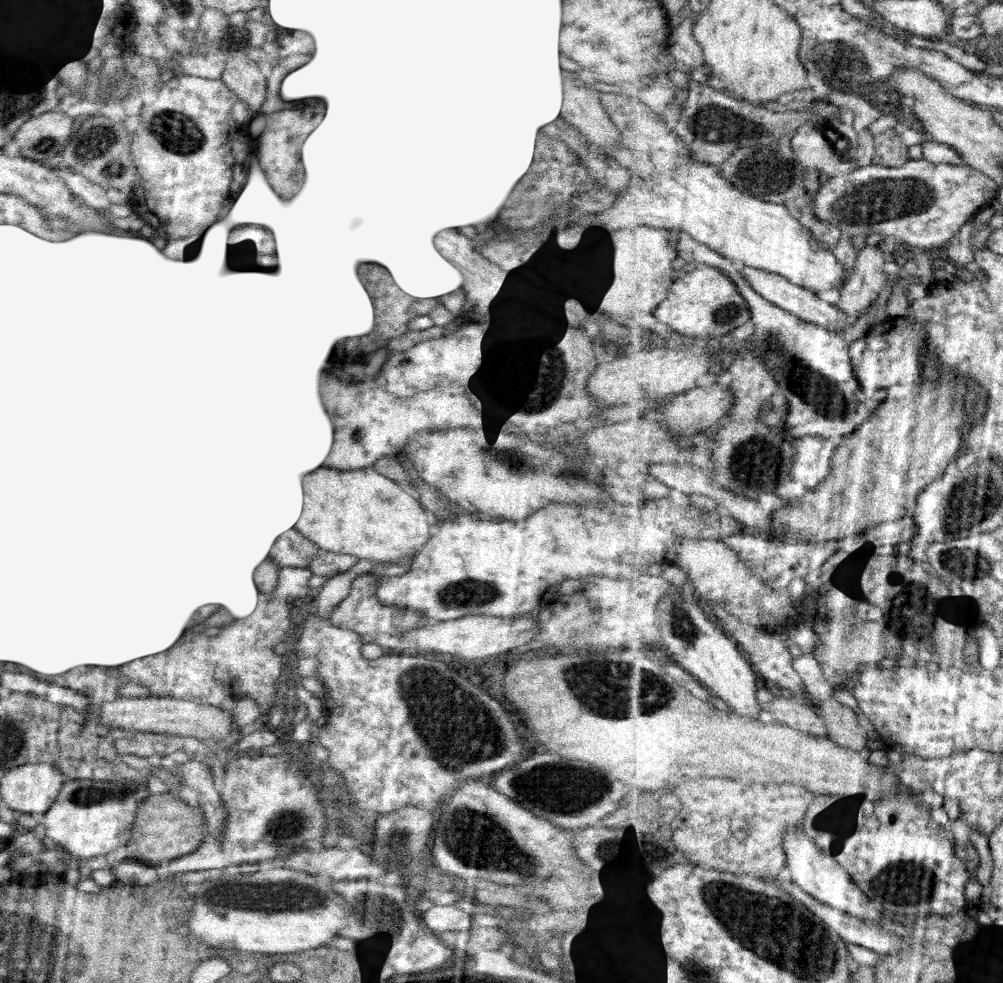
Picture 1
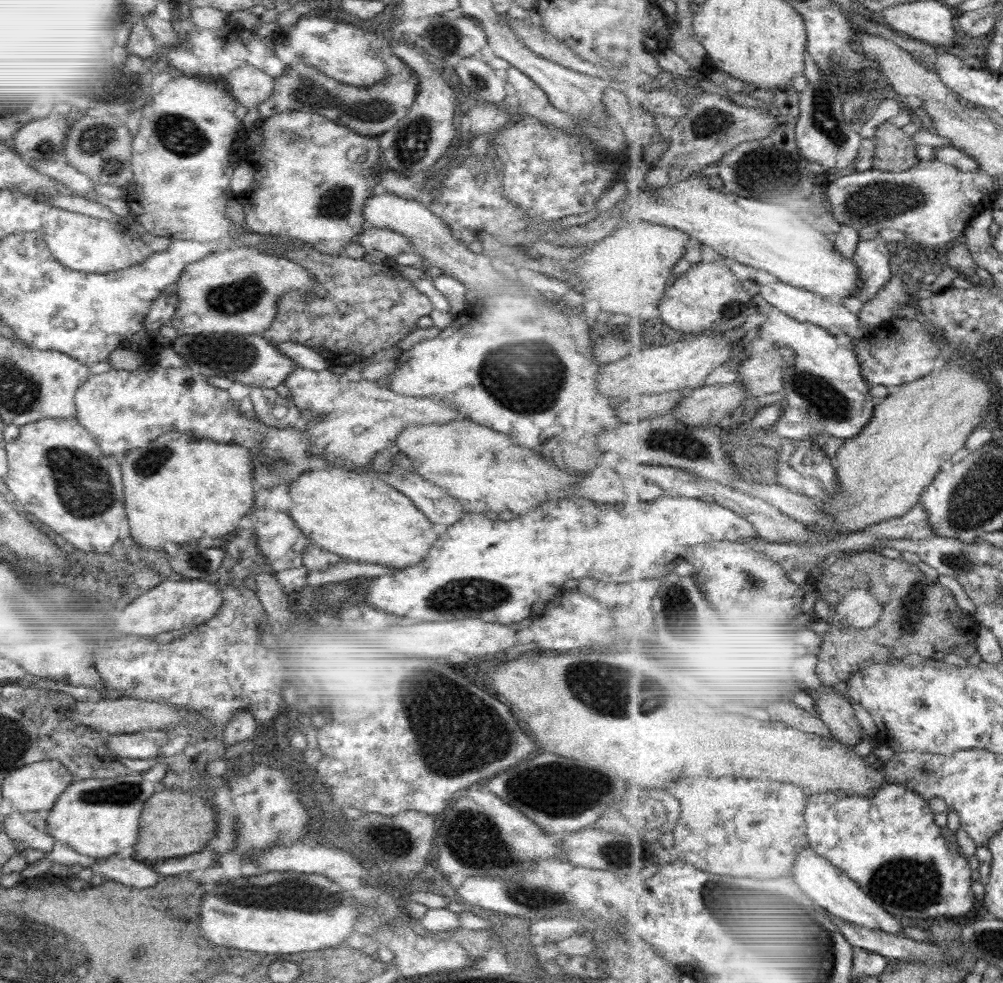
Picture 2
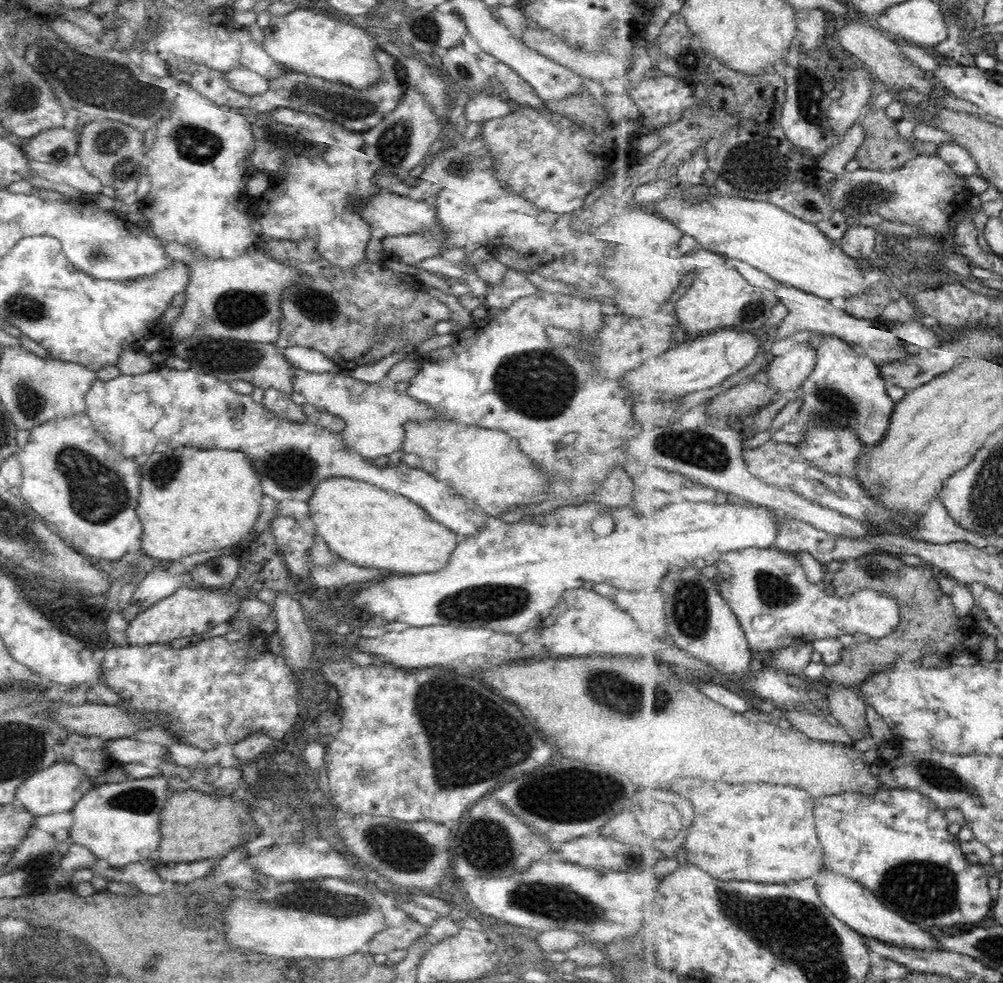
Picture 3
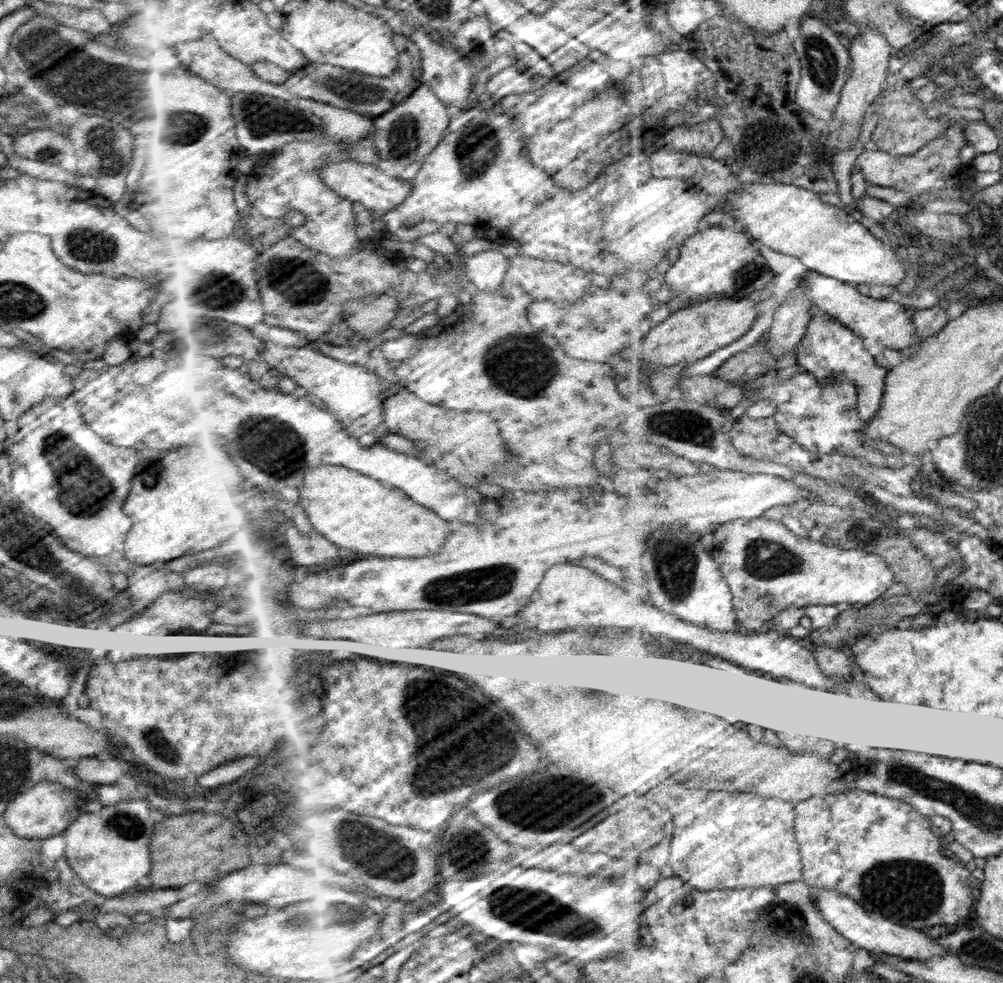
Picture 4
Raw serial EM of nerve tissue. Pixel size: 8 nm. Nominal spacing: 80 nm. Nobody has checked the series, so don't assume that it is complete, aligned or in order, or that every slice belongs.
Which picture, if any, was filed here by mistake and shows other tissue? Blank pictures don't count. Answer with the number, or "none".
none

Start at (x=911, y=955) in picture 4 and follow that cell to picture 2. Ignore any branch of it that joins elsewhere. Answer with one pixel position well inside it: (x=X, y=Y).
(x=828, y=887)

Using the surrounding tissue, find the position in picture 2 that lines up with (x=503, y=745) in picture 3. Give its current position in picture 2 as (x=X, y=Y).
(x=489, y=740)

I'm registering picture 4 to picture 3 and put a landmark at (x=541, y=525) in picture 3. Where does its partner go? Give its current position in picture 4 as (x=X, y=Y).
(x=526, y=506)

